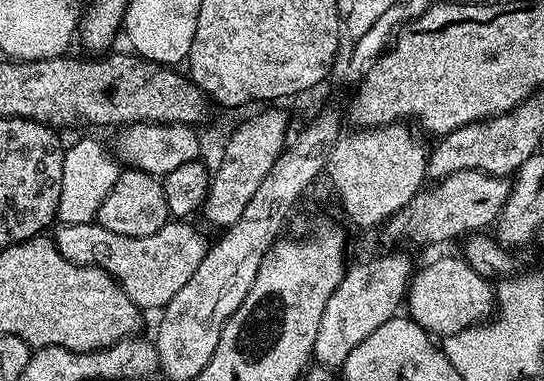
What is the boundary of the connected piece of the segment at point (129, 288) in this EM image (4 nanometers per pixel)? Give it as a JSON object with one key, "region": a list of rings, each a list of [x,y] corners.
{"region":[[[170,220],[151,236],[119,236],[107,232],[96,221],[87,224],[61,224],[56,227],[55,241],[67,260],[80,266],[97,266],[113,275],[129,299],[146,311],[160,311],[172,300],[175,292],[191,280],[195,268],[209,251],[210,243],[189,220]]]}

